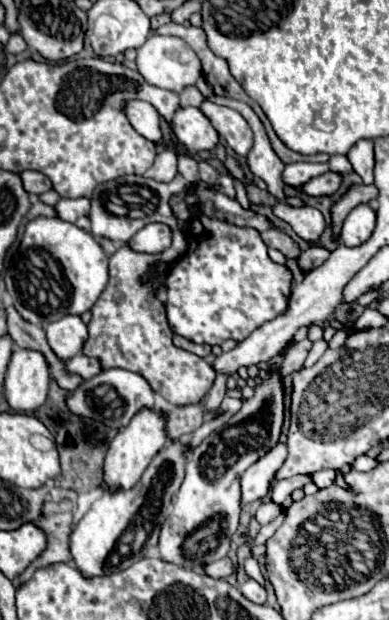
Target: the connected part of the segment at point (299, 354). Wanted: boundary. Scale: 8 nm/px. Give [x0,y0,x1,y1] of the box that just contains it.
[279,338,313,443]

